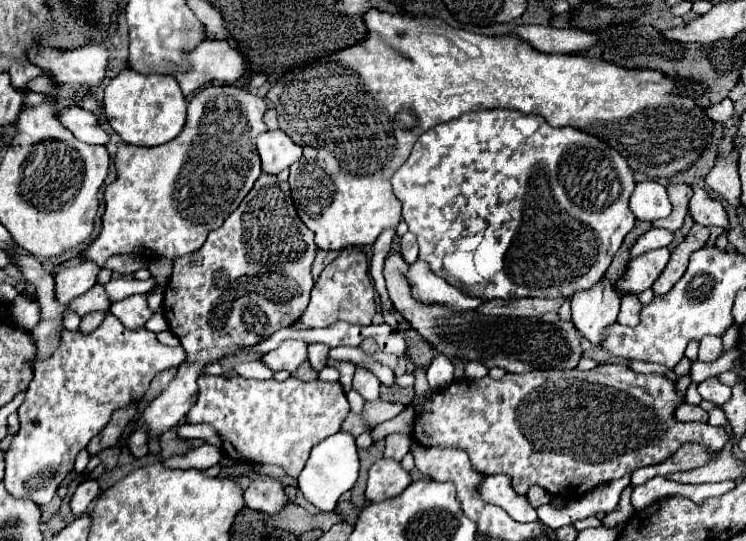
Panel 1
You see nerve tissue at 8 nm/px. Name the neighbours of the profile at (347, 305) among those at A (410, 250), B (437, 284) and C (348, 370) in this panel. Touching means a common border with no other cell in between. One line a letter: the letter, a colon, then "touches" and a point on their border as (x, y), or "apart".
A: apart
B: apart
C: apart

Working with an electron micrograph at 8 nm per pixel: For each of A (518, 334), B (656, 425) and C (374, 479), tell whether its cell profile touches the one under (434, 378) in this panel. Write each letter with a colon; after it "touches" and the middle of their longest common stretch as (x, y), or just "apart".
A: touches (444, 355)
B: touches (442, 387)
C: apart

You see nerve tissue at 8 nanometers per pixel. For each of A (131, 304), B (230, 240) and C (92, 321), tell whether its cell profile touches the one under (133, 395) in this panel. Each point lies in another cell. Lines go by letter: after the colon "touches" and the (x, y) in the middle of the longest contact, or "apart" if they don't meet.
A: touches (122, 323)
B: touches (184, 355)
C: touches (94, 329)

